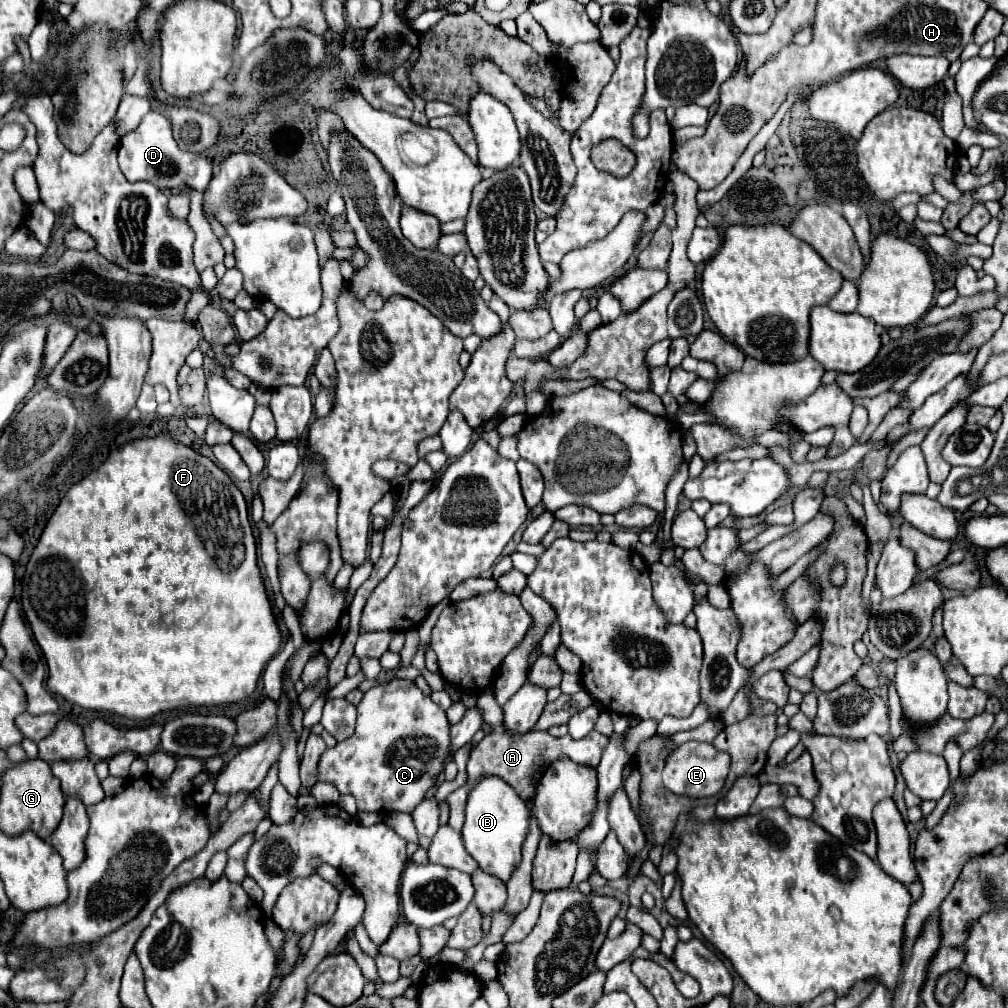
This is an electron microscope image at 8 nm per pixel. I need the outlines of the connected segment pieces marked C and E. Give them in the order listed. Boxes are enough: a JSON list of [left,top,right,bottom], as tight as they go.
[[318,679,450,813],[664,741,730,799]]

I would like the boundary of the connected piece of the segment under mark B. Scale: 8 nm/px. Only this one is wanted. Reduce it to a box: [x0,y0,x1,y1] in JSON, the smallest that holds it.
[462,775,528,881]

